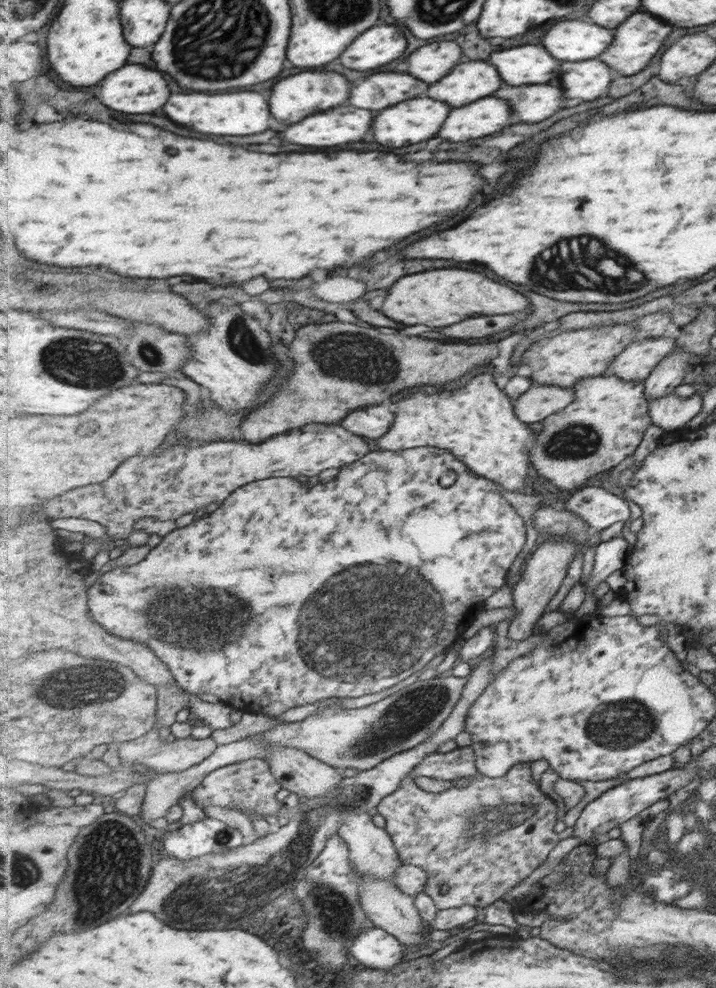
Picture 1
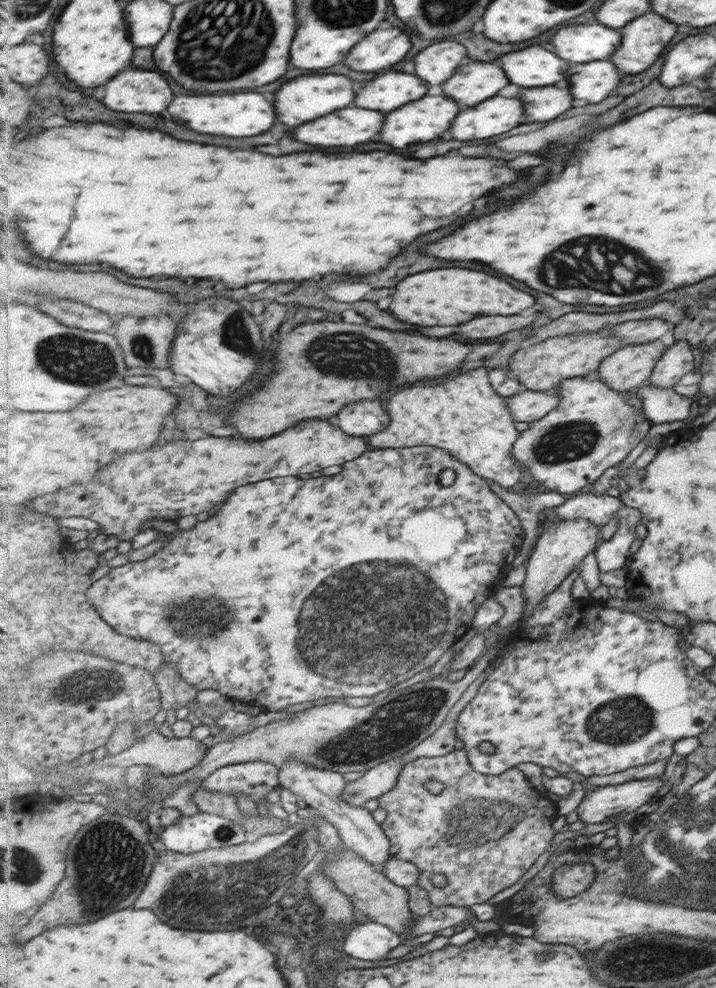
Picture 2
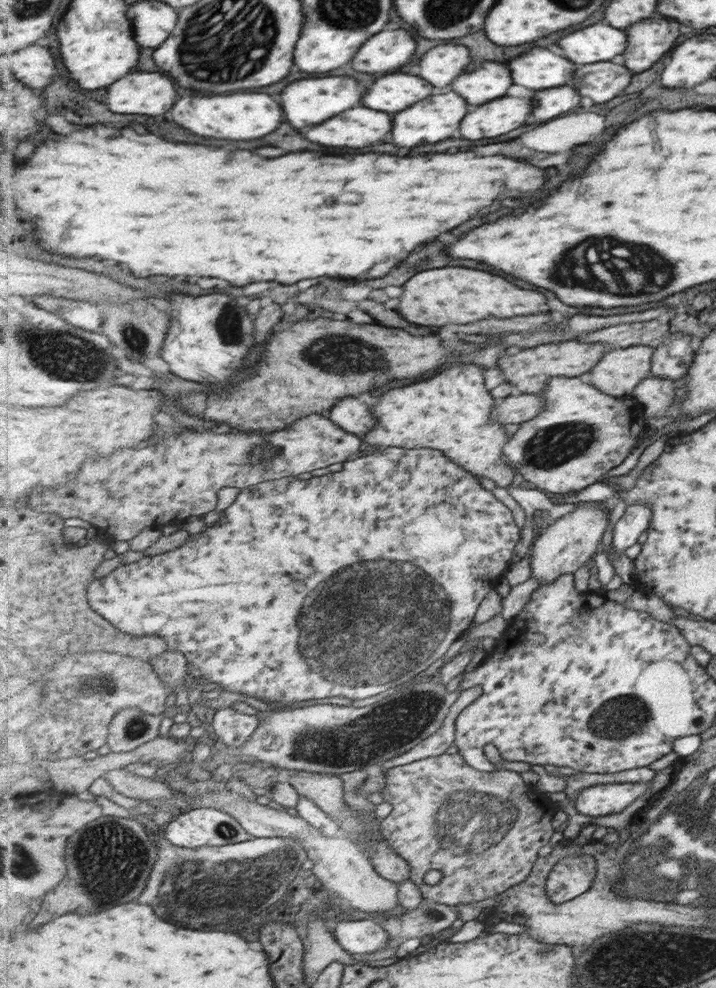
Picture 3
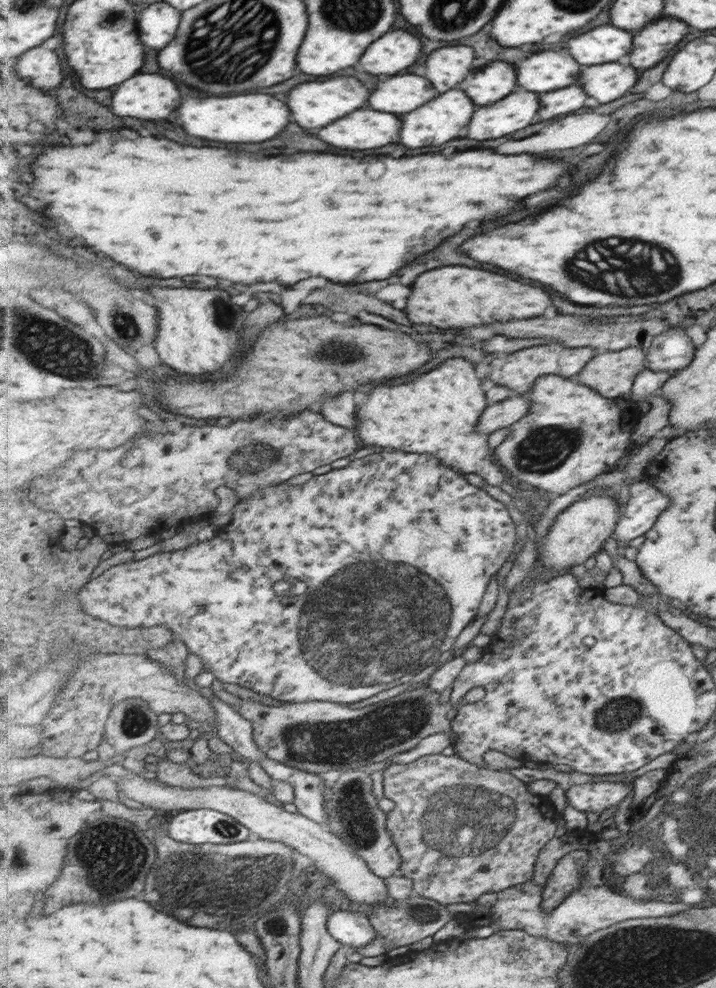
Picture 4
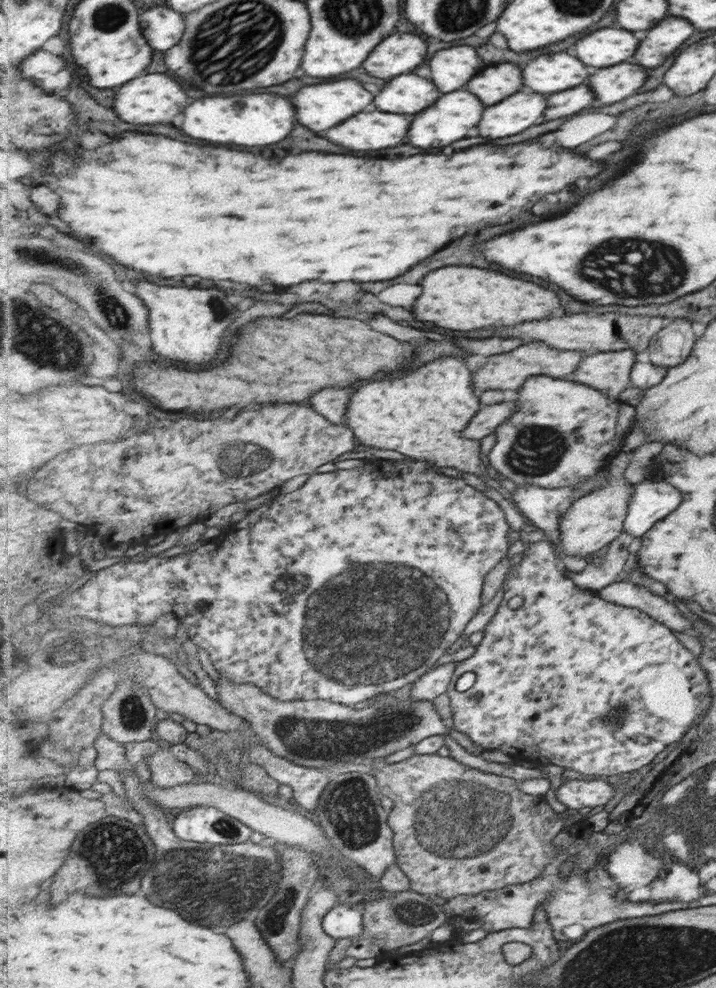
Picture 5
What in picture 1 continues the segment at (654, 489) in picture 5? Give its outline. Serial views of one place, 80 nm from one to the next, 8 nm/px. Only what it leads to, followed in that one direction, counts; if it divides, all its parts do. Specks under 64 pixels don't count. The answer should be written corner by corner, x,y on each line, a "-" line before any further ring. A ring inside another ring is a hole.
623,535
601,542
595,549
595,563
589,576
589,585
583,585
585,594
593,596
596,587
603,580
607,580
617,570
623,571
630,549
629,542

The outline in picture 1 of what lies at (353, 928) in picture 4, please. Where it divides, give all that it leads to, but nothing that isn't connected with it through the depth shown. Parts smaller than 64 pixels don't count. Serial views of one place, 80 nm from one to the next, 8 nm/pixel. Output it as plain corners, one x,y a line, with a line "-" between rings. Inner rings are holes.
377,926
365,930
355,940
350,954
365,967
381,971
395,970
405,956
401,942

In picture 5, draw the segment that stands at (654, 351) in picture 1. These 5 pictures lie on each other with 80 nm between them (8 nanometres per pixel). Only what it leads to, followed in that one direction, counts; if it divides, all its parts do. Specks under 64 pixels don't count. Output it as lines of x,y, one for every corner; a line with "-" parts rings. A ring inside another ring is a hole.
631,349
588,353
581,366
567,378
595,387
615,398
627,388
629,380
632,380
631,373
637,362
636,353

